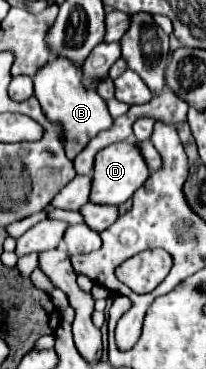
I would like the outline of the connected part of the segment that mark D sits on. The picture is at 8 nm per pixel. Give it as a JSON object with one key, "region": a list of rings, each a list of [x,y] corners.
{"region":[[[116,142],[106,148],[102,148],[96,154],[94,160],[94,176],[92,176],[92,190],[90,190],[90,202],[94,204],[108,204],[108,206],[120,206],[132,194],[138,190],[140,182],[148,178],[148,168],[144,158],[140,156],[138,148],[132,142]]]}

